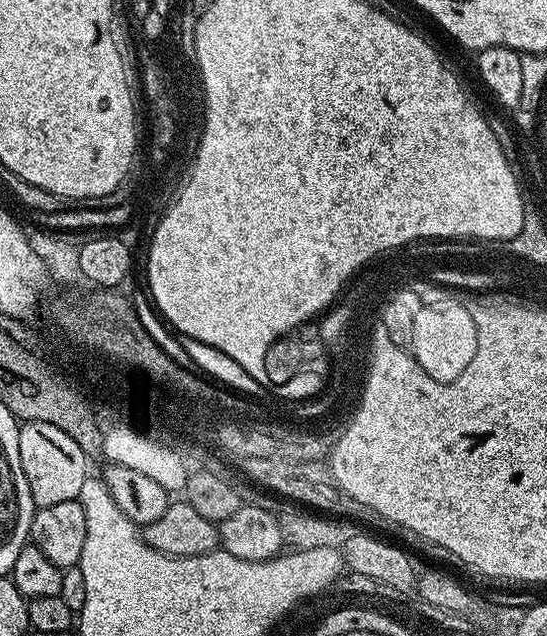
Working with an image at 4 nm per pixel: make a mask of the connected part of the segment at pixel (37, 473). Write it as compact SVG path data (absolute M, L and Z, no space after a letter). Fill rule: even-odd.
M47 421L20 424L19 461L23 465L23 477L27 477L27 489L31 489L34 508L80 499L81 490L90 474L90 460L83 449L79 449L79 441L67 437L59 425L47 425Z

